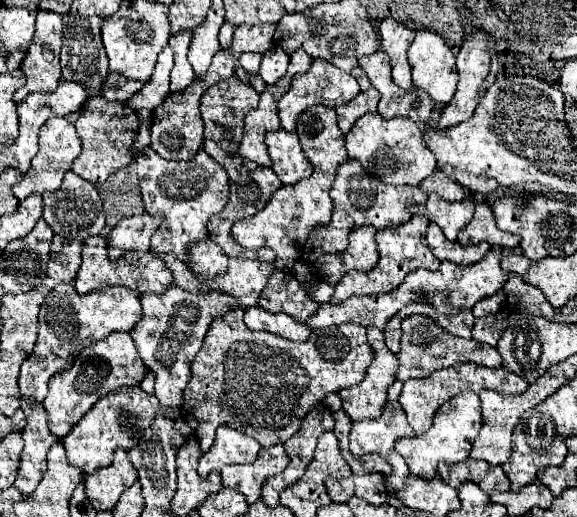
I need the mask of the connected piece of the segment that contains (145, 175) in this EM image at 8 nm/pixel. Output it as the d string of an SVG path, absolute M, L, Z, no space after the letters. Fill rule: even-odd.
M145 147L137 161L139 189L145 201L145 211L163 215L161 227L151 239L151 251L161 257L163 253L173 253L177 259L185 261L187 245L191 241L207 237L209 217L219 213L229 197L229 177L223 165L217 165L203 149L189 161L165 161L151 147Z

